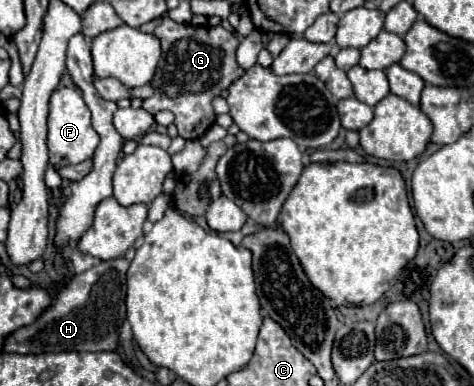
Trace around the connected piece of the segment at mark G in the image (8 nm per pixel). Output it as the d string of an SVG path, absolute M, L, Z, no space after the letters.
M163 18L153 34L159 38L163 54L151 80L153 96L143 100L143 108L149 114L159 110L173 112L173 124L177 126L179 136L185 140L197 140L215 122L215 112L211 106L213 98L217 98L239 76L245 74L245 70L235 60L239 40L223 26L179 24L169 18Z

